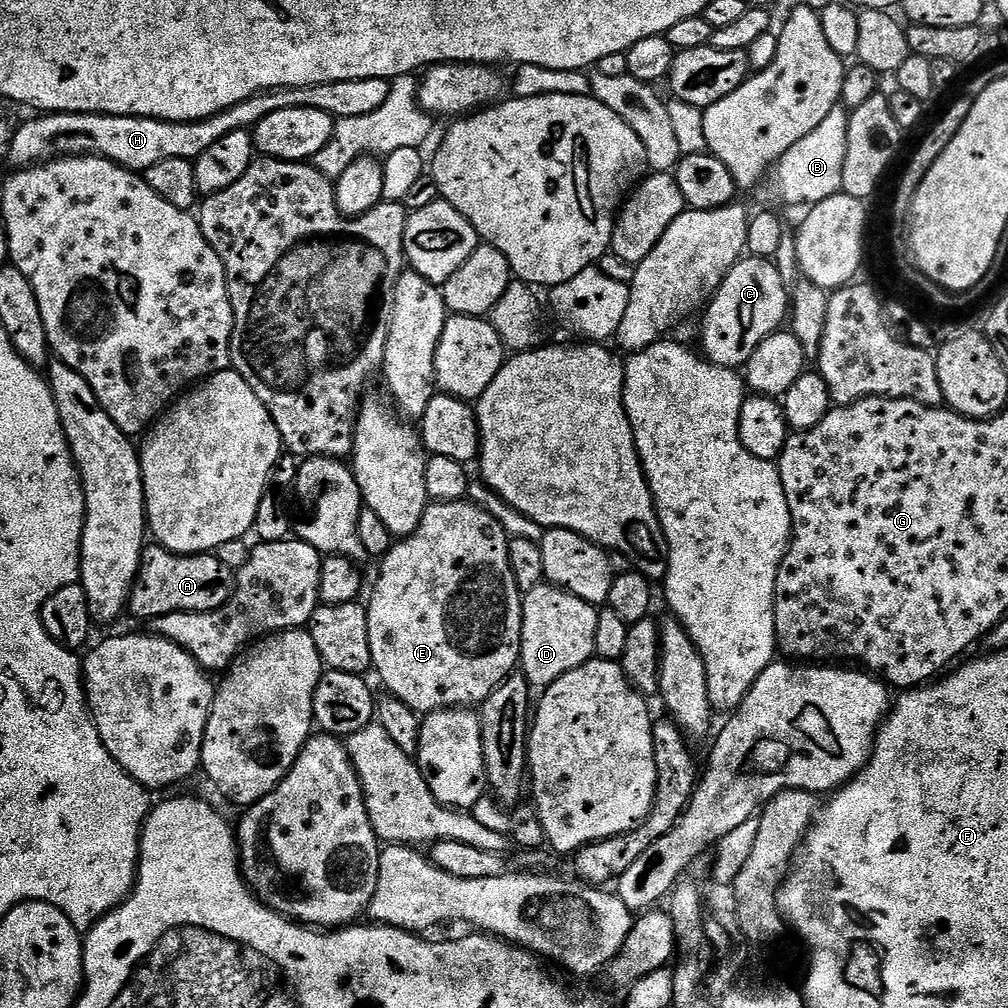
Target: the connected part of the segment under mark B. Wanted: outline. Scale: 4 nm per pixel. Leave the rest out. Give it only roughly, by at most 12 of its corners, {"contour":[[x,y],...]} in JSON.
{"contour":[[837,106],[782,154],[780,196],[811,206],[842,189],[849,111]]}

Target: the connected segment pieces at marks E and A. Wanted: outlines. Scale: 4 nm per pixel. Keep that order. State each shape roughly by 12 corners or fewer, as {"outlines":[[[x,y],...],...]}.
{"outlines":[[[429,506],[366,604],[372,668],[417,714],[517,671],[509,533]],[[152,546],[130,612],[140,620],[215,614],[237,577],[216,554]]]}

